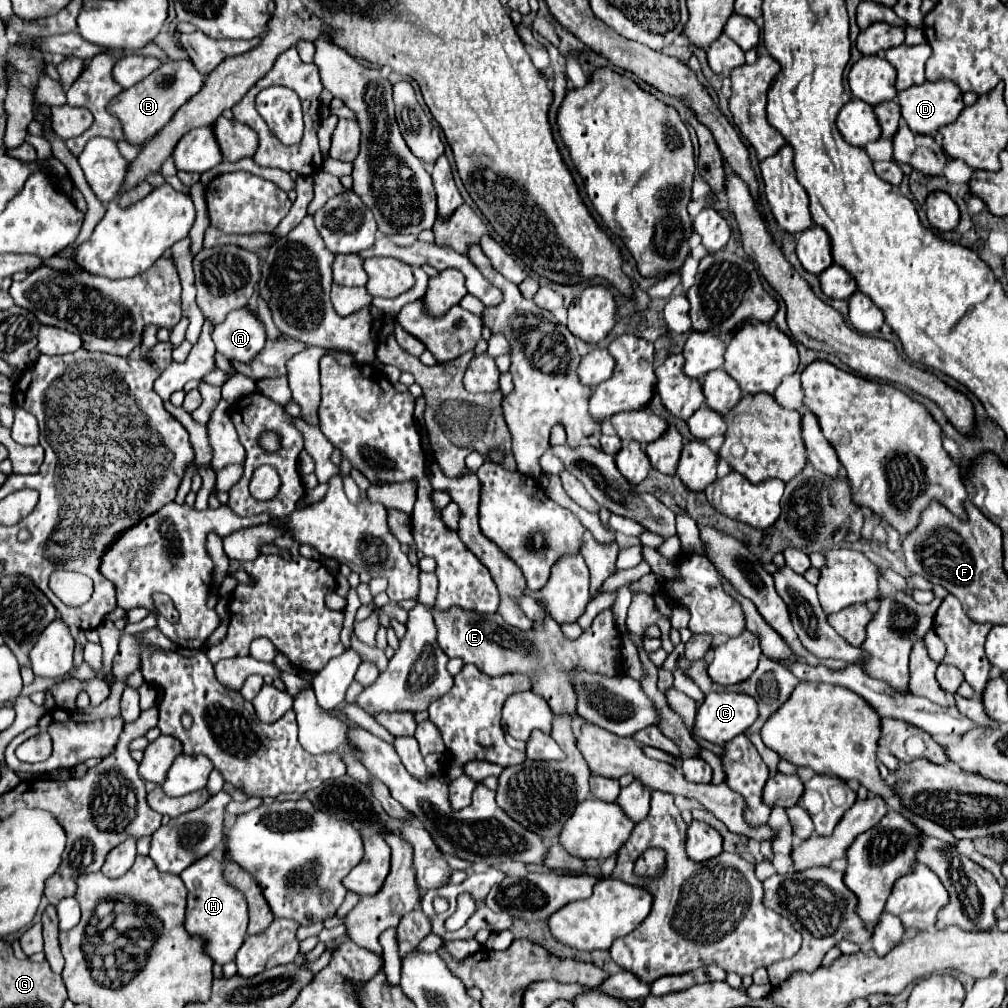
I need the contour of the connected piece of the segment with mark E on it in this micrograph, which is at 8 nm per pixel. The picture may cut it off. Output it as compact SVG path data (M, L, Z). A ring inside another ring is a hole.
M433 607L433 619L435 619L435 625L437 625L437 643L439 647L445 651L447 657L459 657L463 659L465 663L473 663L475 667L479 667L483 673L487 675L505 675L505 673L525 673L531 677L531 689L539 691L541 697L545 701L549 701L553 713L569 713L571 717L577 717L575 713L575 693L573 693L573 683L569 681L569 675L567 671L571 671L573 667L581 667L581 669L587 669L587 671L601 671L603 675L609 675L609 677L615 677L619 673L619 661L621 661L619 631L613 623L613 617L611 617L611 609L605 609L601 611L591 629L585 629L583 635L576 641L570 641L566 637L563 637L559 625L545 613L545 621L541 625L535 625L535 629L531 633L525 633L525 631L519 631L519 629L513 629L511 625L507 625L503 621L503 617L499 617L499 613L491 613L491 615L479 615L479 613L471 613L471 611L465 611L465 609L459 609L459 607L451 607L447 611L439 611Z

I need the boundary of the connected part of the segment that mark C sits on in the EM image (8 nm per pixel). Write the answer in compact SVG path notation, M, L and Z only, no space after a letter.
M721 691L709 693L697 709L695 735L725 745L733 737L747 731L759 717L757 701L745 693Z

